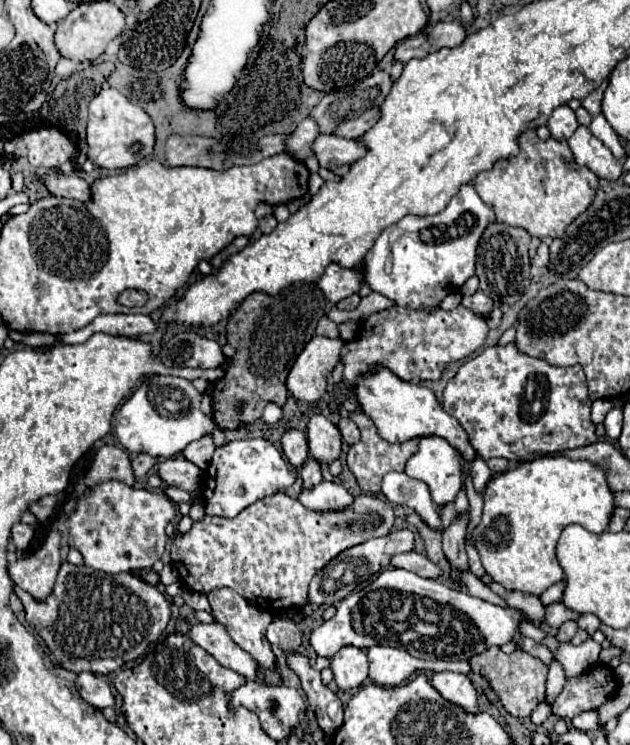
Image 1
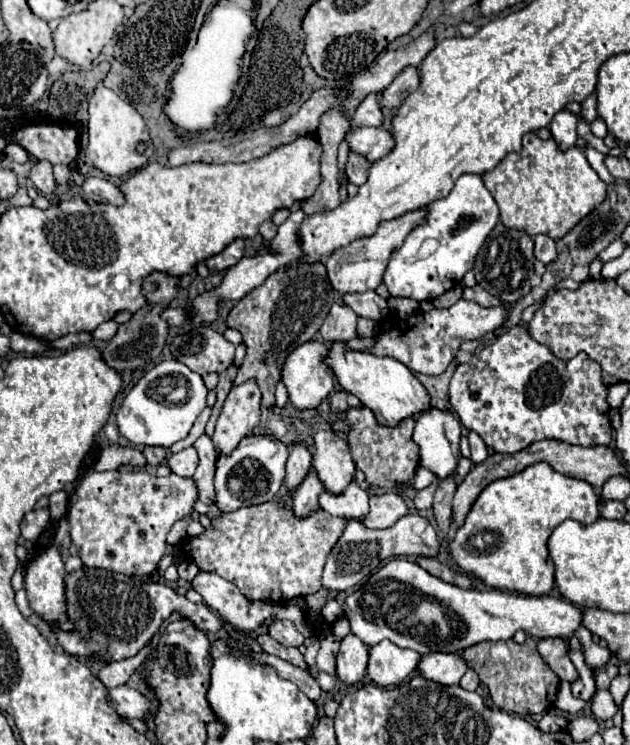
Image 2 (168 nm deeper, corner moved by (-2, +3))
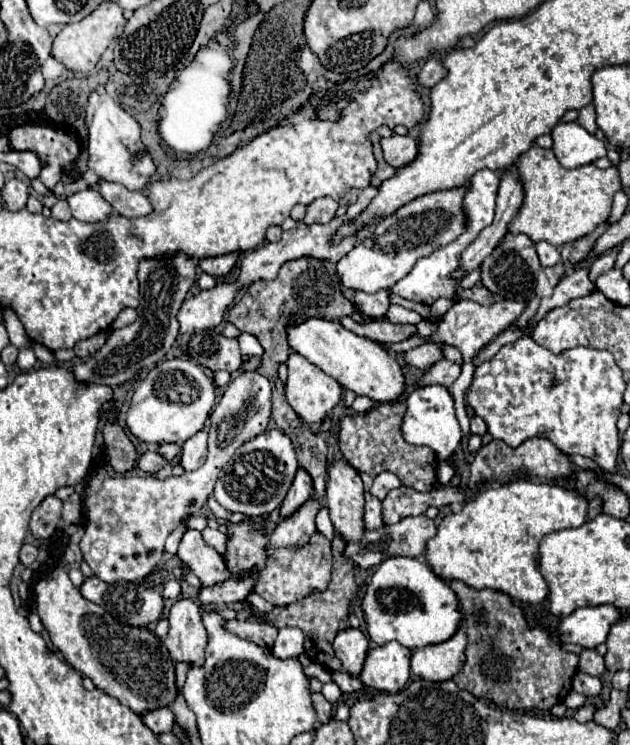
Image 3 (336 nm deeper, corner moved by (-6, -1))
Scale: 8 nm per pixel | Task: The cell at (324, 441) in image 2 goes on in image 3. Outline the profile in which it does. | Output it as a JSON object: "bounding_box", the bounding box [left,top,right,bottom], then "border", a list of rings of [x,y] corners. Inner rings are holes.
{"bounding_box":[326,460,364,540],"border":[[[334,460],[328,466],[326,504],[334,528],[344,540],[360,540],[360,532],[364,532],[364,488],[358,470],[344,460]]]}

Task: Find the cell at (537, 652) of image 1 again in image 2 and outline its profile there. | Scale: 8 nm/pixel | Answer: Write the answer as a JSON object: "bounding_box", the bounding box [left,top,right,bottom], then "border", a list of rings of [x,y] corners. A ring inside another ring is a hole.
{"bounding_box":[538,638,578,682],"border":[[[556,638],[556,640],[540,640],[538,642],[540,656],[546,660],[546,664],[560,676],[560,680],[566,682],[576,682],[578,680],[578,670],[568,658],[566,642]]]}

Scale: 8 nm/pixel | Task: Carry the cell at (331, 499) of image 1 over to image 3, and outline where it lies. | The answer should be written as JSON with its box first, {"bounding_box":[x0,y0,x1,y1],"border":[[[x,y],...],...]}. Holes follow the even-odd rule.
{"bounding_box":[364,492,382,530],"border":[[[370,492],[364,494],[366,504],[364,504],[364,528],[366,530],[376,530],[382,526],[382,508],[380,500],[374,498]]]}

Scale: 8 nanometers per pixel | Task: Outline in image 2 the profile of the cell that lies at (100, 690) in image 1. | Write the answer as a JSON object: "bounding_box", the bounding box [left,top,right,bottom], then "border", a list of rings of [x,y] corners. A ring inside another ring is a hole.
{"bounding_box":[110,686,150,720],"border":[[[130,686],[112,688],[110,702],[112,702],[112,708],[116,708],[116,712],[124,718],[146,720],[146,716],[150,714],[150,700]]]}

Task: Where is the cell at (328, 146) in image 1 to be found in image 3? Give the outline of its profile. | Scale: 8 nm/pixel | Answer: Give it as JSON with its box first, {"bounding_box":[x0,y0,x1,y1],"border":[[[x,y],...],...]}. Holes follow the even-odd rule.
{"bounding_box":[380,134,416,168],"border":[[[392,134],[388,138],[380,138],[380,146],[384,152],[386,164],[394,168],[410,164],[416,158],[416,140],[410,136]]]}

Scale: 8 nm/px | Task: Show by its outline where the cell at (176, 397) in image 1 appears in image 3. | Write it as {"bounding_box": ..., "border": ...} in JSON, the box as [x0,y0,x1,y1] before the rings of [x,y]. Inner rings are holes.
{"bounding_box":[126,360,214,444],"border":[[[166,360],[152,368],[144,382],[136,388],[130,402],[130,410],[126,414],[126,426],[138,440],[148,444],[184,444],[188,438],[202,430],[204,420],[210,414],[214,402],[214,384],[194,360]]]}

